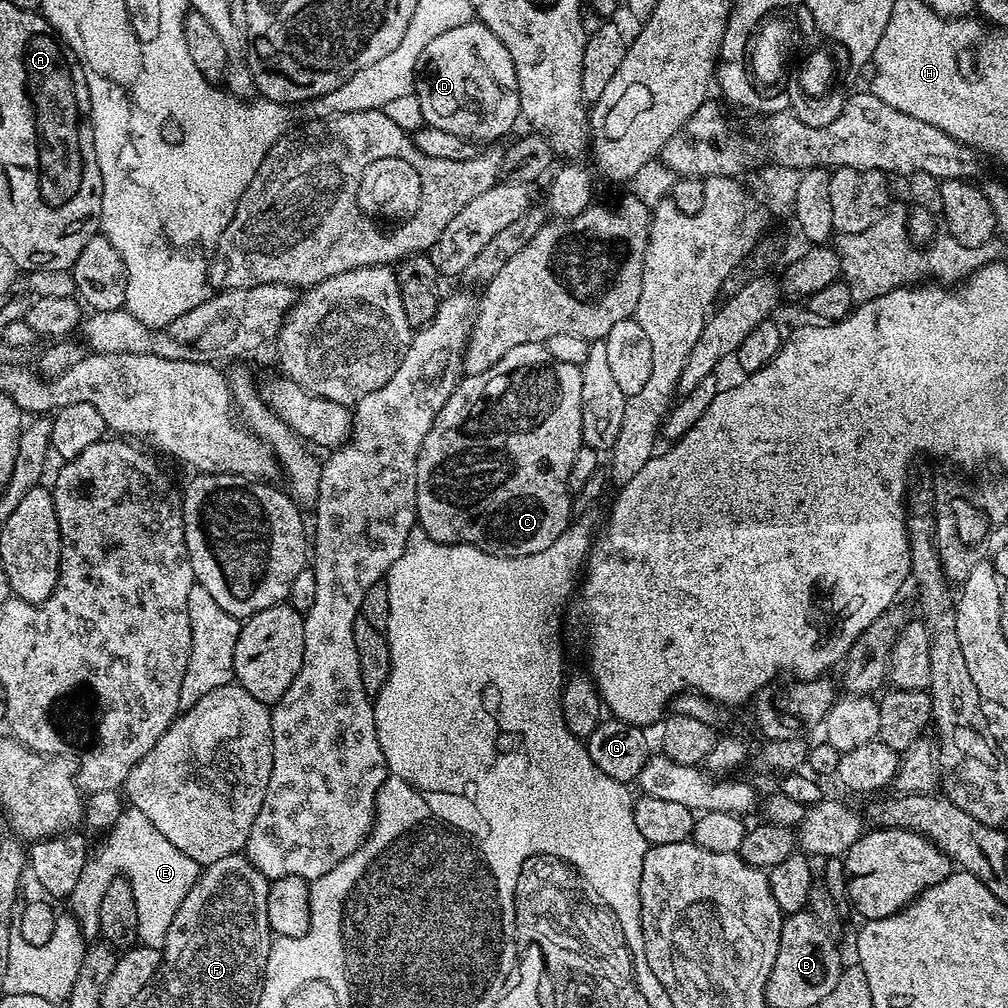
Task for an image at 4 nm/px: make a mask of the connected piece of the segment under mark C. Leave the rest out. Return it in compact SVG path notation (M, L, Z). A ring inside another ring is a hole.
M523 344L514 346L490 370L482 370L482 374L465 375L456 389L446 398L446 406L438 410L438 418L434 418L434 426L430 426L430 434L420 447L420 457L416 467L416 519L419 531L443 544L469 544L478 550L486 550L495 556L525 556L538 554L538 550L546 550L562 530L566 530L573 519L573 493L568 486L568 479L576 461L578 450L582 446L582 374L579 364L558 362L554 354L544 344ZM500 412L508 412L504 420L500 420ZM472 416L480 416L480 424L472 424ZM474 444L494 444L511 449L512 462L516 476L512 482L494 482L496 488L488 488L492 494L486 498L478 510L478 518L474 514L460 514L456 508L448 508L448 504L440 502L432 492L428 492L426 482L432 472L432 466L442 460L450 452L458 452L466 446Z

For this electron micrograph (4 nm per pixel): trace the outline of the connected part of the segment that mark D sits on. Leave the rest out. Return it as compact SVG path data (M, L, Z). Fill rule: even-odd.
M471 22L446 30L430 42L424 51L422 67L418 72L418 96L420 92L420 112L427 126L460 135L464 139L481 142L496 140L504 136L516 120L521 119L520 99L518 98L518 78L514 74L514 62L510 62L510 53L506 46L494 38L494 34L485 24Z

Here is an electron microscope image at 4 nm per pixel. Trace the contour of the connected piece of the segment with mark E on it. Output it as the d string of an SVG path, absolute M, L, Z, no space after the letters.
M131 806L123 809L112 828L103 833L102 839L104 841L97 848L95 845L89 855L82 878L78 878L78 886L74 886L70 897L71 911L80 923L81 933L88 938L100 936L102 894L106 894L106 886L122 874L132 888L136 903L139 943L145 948L160 948L170 930L170 922L174 922L174 914L178 914L178 906L182 906L182 898L190 894L190 886L194 886L201 874L201 865L196 864L194 858L186 858L178 846L166 842L154 822L150 822L142 810Z

